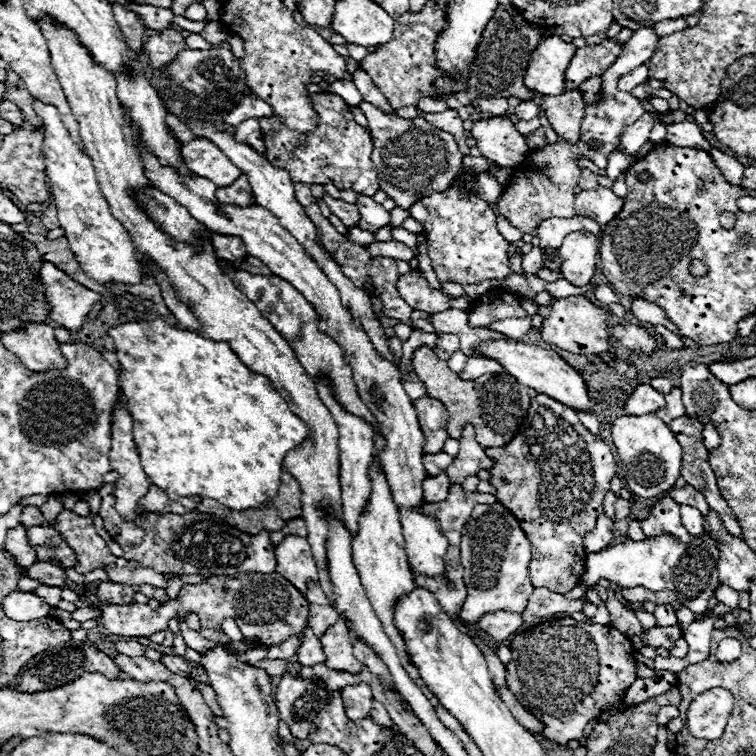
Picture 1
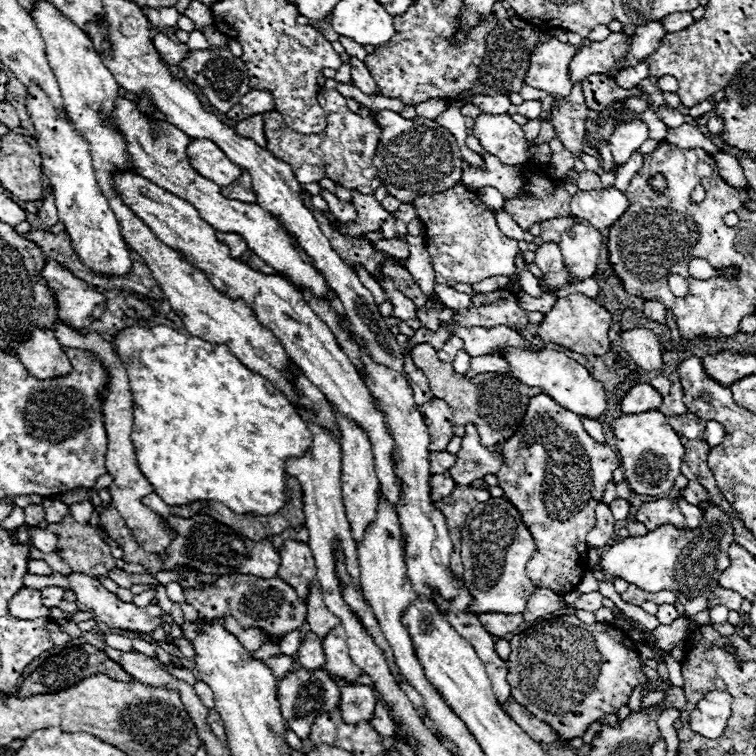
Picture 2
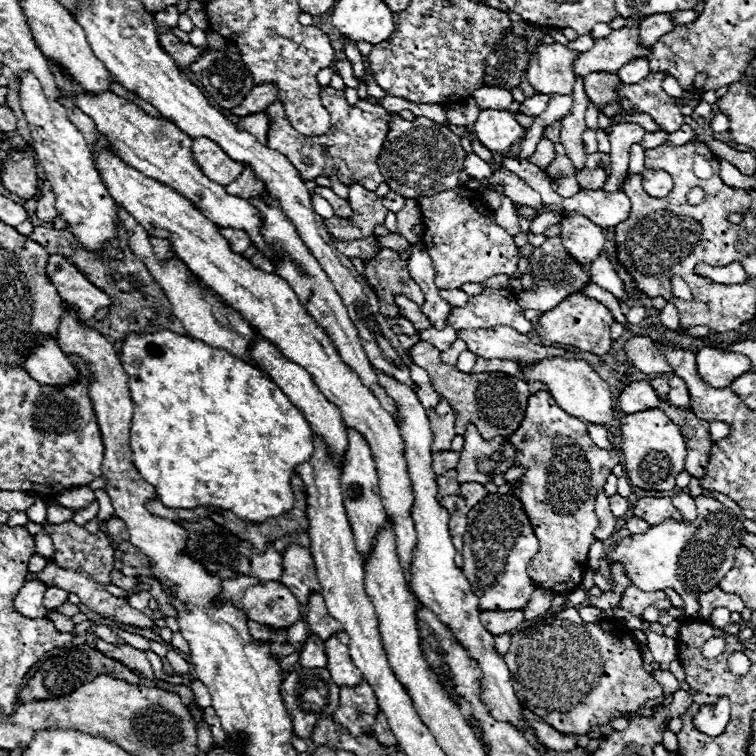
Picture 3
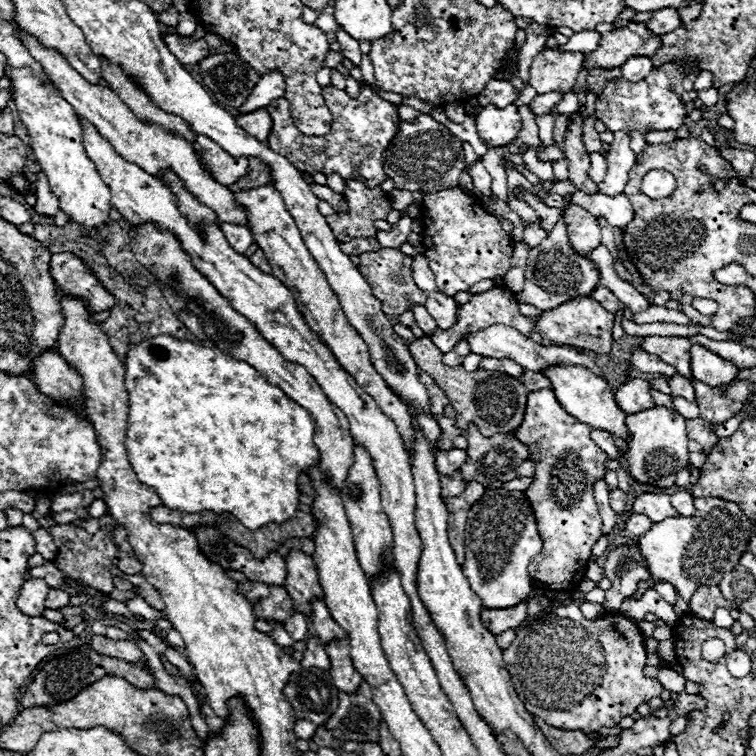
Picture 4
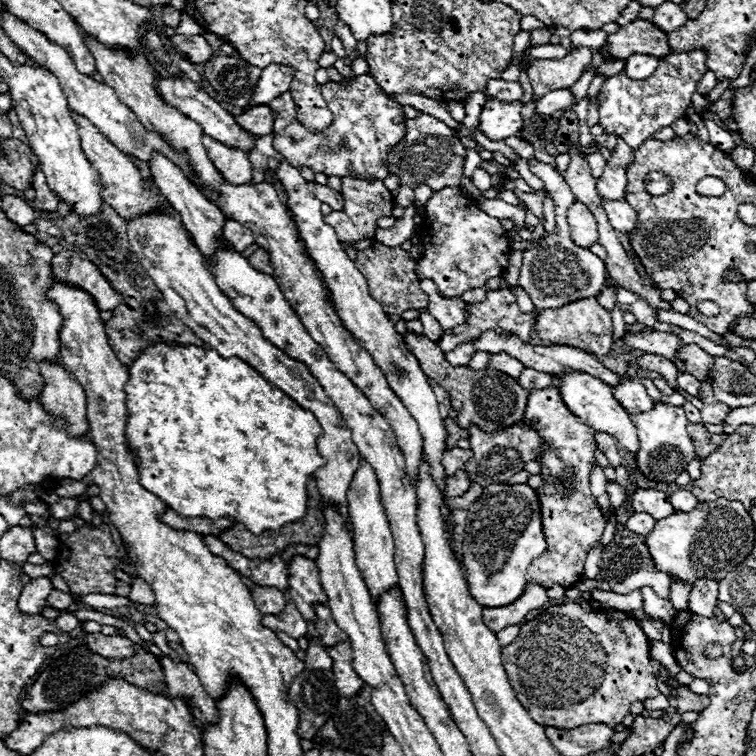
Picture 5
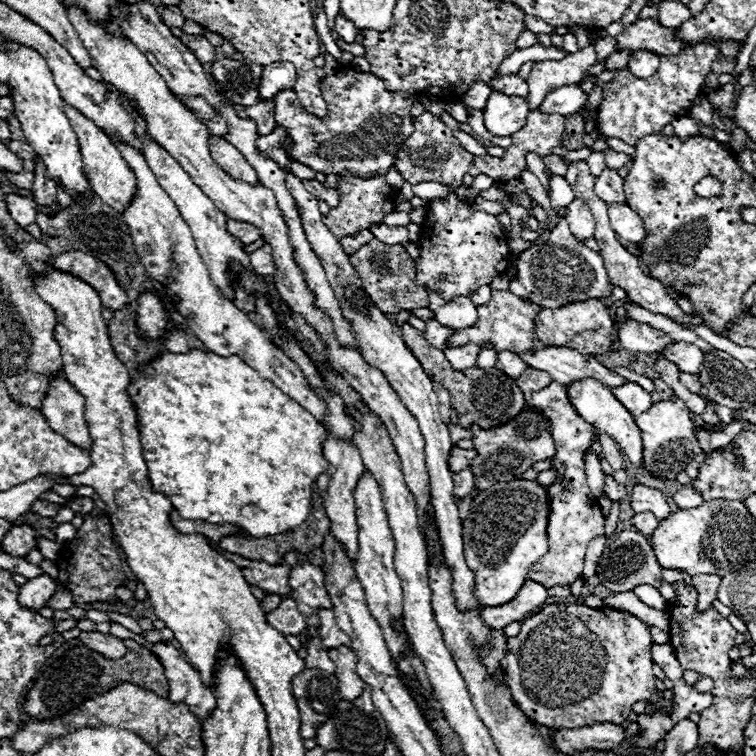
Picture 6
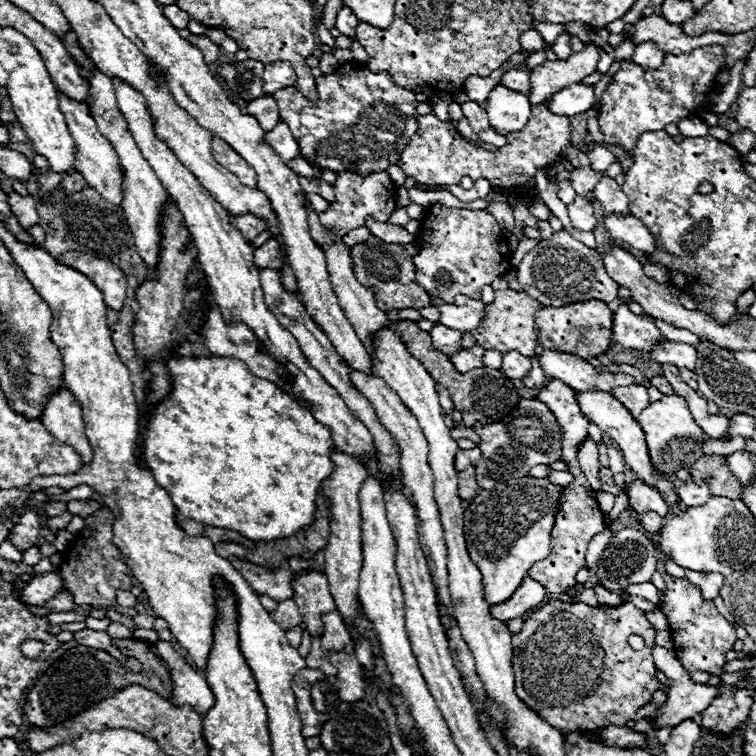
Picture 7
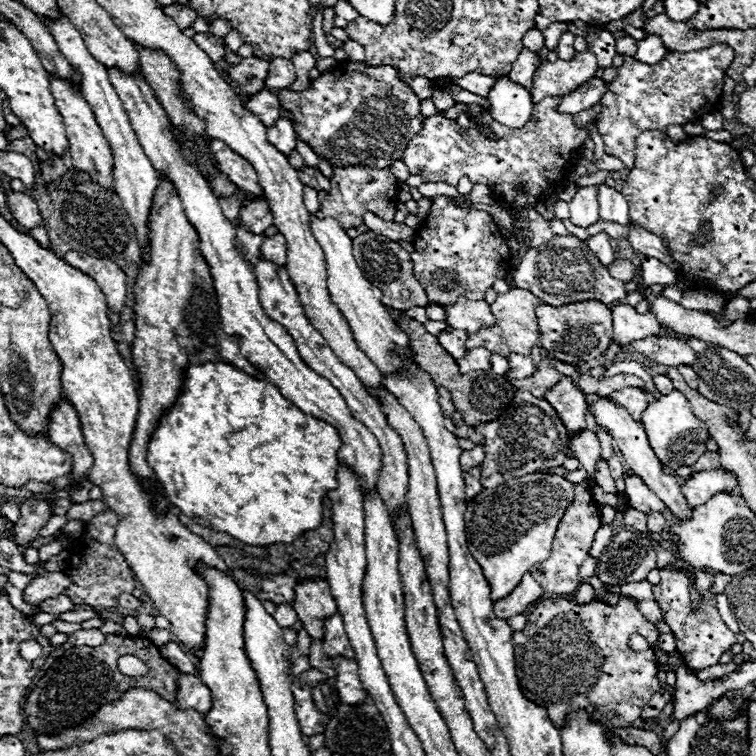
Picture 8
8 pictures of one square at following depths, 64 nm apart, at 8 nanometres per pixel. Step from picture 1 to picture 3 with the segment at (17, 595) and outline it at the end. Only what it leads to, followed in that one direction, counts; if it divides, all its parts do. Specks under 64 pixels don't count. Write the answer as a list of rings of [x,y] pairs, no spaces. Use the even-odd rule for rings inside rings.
[[[28,580],[20,588],[18,596],[14,598],[14,608],[26,618],[44,618],[46,616],[46,608],[42,606],[44,592],[46,592],[46,584],[44,582]]]

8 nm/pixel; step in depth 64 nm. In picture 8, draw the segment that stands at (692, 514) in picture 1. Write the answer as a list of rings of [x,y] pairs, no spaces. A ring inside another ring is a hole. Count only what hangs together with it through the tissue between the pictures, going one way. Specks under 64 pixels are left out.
[[[724,468],[696,472],[682,484],[682,492],[692,508],[704,504],[718,492],[732,492],[736,488],[738,488],[738,476]]]

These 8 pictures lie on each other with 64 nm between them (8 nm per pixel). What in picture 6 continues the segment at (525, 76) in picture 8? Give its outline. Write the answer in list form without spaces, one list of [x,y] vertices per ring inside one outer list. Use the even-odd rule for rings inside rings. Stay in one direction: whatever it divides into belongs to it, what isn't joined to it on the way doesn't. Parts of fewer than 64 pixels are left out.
[[[508,74],[508,76],[502,76],[502,78],[494,78],[490,84],[492,84],[494,90],[502,90],[504,94],[528,96],[528,84],[518,74]]]

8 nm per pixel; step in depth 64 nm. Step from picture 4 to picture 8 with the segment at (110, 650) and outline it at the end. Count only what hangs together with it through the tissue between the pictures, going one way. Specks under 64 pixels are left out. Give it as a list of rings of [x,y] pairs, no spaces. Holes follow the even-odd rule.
[[[96,628],[78,630],[78,632],[66,634],[66,636],[68,636],[68,642],[76,644],[76,646],[100,646],[104,642],[104,634],[100,630],[96,630]]]

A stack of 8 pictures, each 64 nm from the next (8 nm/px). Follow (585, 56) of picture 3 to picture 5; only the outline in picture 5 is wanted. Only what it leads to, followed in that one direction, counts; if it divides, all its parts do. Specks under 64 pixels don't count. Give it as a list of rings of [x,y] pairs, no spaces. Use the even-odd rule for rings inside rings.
[[[634,20],[622,26],[616,34],[608,34],[606,48],[608,58],[622,60],[626,60],[632,54],[650,54],[656,58],[672,54],[666,32],[662,32],[648,20]]]

